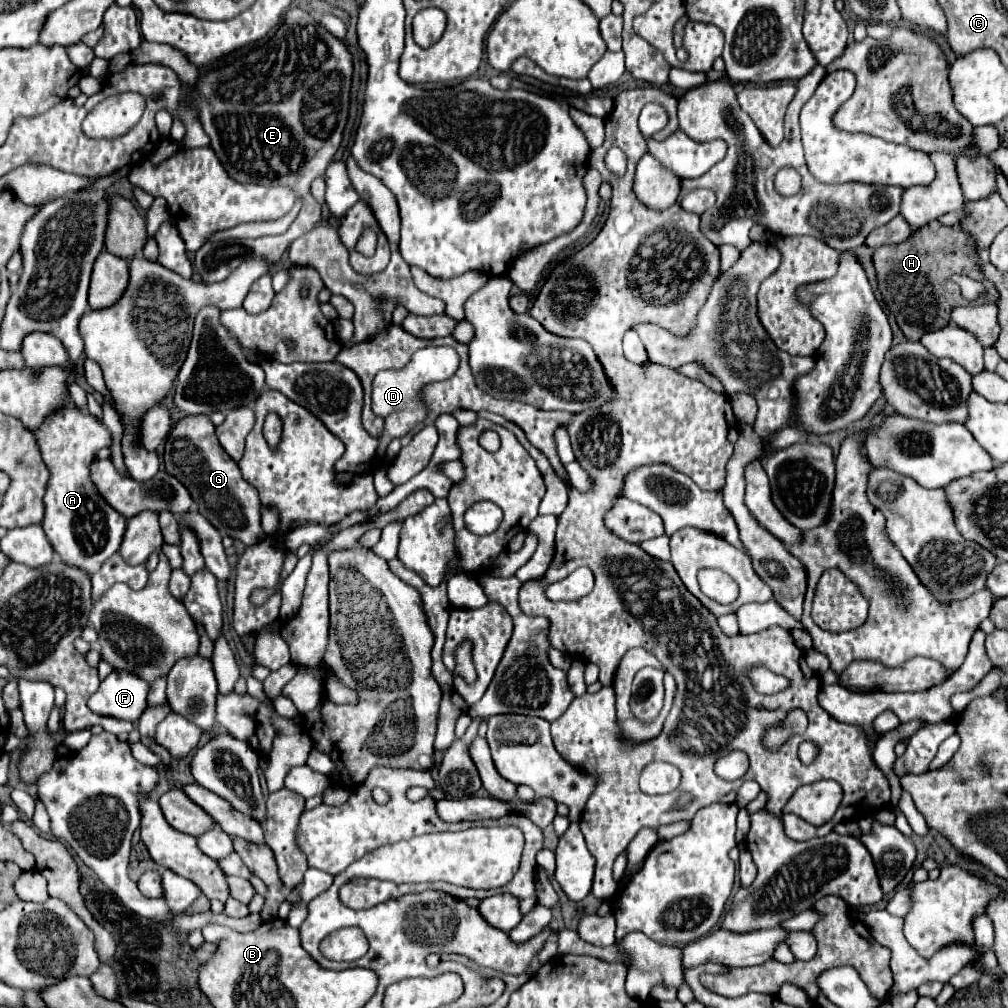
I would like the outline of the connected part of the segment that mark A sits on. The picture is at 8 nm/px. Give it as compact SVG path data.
M65 405L65 413L49 417L49 421L45 421L35 431L35 439L41 449L43 461L51 471L47 493L43 499L45 535L65 565L77 567L91 577L119 549L127 525L127 519L101 499L93 481L89 479L89 465L95 457L95 451L99 451L101 447L109 447L111 433L95 417L83 415L79 409Z

